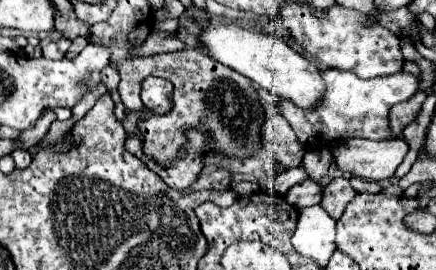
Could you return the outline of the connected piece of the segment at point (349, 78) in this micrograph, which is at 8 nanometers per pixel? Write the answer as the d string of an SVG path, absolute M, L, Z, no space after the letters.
M330 68L322 72L322 78L326 82L326 94L324 94L322 104L318 104L318 108L302 110L302 108L296 108L290 100L282 100L280 104L282 116L288 120L300 144L306 148L314 146L316 140L318 140L318 146L326 146L328 142L334 144L334 142L356 138L356 136L368 138L368 140L392 138L390 120L388 120L390 108L398 102L408 100L412 94L416 94L418 84L420 84L418 76L406 70L400 70L390 76L376 76L376 78L364 80L352 72Z

